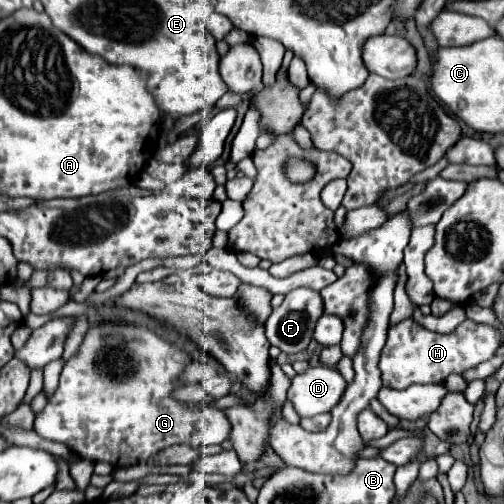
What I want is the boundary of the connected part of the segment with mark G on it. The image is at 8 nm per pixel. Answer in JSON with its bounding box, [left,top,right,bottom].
[34,323,230,467]

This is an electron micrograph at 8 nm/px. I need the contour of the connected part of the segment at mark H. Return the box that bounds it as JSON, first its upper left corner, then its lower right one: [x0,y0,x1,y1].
[380,319,500,389]

